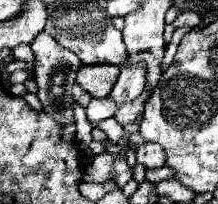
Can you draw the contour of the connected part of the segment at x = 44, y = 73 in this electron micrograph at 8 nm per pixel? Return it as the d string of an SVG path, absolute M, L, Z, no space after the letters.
M42 33L42 35L38 35L38 39L34 39L32 51L36 55L34 79L38 83L38 99L40 99L42 107L44 107L44 111L48 115L52 115L58 121L58 125L62 125L60 137L64 141L72 141L74 135L76 135L76 119L74 119L74 109L72 109L72 103L74 103L72 85L76 83L76 73L78 73L78 67L82 63L72 51L66 51L48 33Z

